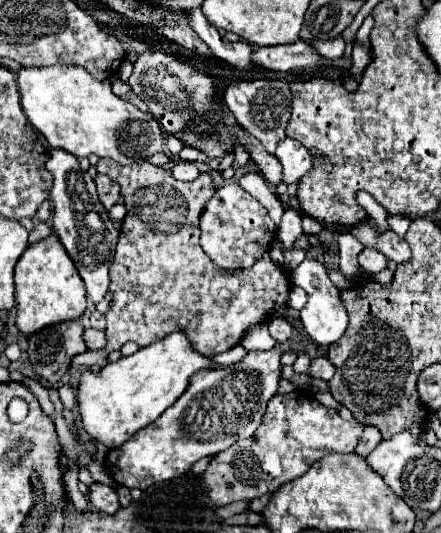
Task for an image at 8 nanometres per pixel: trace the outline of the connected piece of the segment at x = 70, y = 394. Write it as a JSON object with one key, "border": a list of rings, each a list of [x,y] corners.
{"border":[[[69,384],[59,386],[59,396],[61,396],[61,402],[63,402],[63,406],[67,410],[73,410],[75,408],[75,390]]]}

